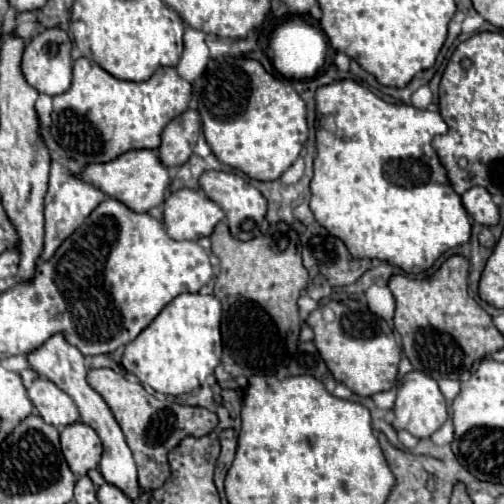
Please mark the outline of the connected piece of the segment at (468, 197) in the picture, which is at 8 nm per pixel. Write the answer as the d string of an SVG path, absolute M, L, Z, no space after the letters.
M473 186L469 188L463 196L461 202L467 210L467 214L485 226L495 226L499 222L499 208L495 206L495 202L491 200L491 194L481 188L481 186Z

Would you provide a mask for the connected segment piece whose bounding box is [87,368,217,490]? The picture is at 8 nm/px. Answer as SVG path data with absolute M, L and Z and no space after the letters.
M99 368L87 372L89 386L103 396L107 406L111 408L115 420L119 422L125 440L133 452L139 472L139 484L145 490L157 490L169 478L167 452L175 448L185 436L205 436L217 426L217 414L207 408L193 408L185 404L177 404L173 398L153 396L141 384L129 382L125 376L113 372L111 368Z

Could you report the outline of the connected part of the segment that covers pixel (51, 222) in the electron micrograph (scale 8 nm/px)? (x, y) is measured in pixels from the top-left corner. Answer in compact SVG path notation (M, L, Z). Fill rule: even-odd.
M53 162L51 176L49 176L49 190L45 196L45 246L43 246L41 260L49 260L53 256L53 252L61 246L61 242L65 238L69 238L83 224L83 220L89 216L89 212L93 212L93 208L97 208L97 204L103 198L105 198L105 194L101 190L97 190L93 184L87 184L87 182L75 178L65 166Z

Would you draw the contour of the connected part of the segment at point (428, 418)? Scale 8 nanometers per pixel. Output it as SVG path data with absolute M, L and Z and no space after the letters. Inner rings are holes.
M423 372L405 374L401 384L397 386L397 400L393 406L393 414L395 414L393 428L407 430L415 438L429 438L447 420L447 402L451 402L457 394L459 394L457 380L433 380Z

